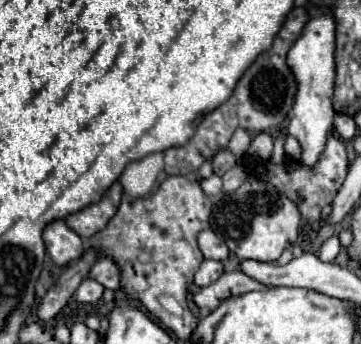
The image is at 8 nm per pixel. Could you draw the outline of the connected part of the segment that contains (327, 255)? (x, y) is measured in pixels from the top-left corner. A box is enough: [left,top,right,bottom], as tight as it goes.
[320,238,340,262]

